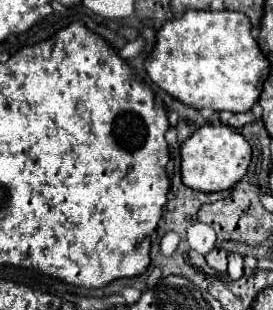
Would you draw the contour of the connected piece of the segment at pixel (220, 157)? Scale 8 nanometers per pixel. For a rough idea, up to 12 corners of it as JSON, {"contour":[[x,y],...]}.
{"contour":[[228,125],[182,141],[184,185],[212,193],[244,177],[252,149]]}

